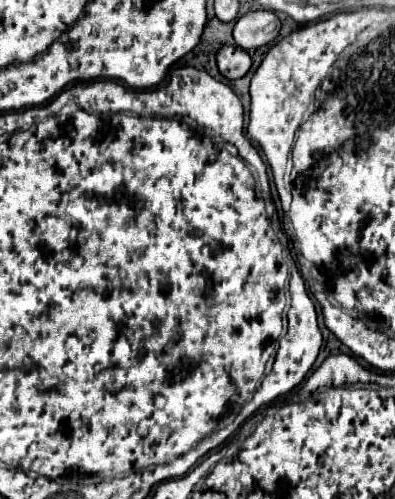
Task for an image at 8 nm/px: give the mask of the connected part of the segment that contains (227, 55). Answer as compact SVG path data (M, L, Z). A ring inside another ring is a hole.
M222 45L216 53L216 63L220 73L228 79L244 77L252 65L250 55L236 45Z

